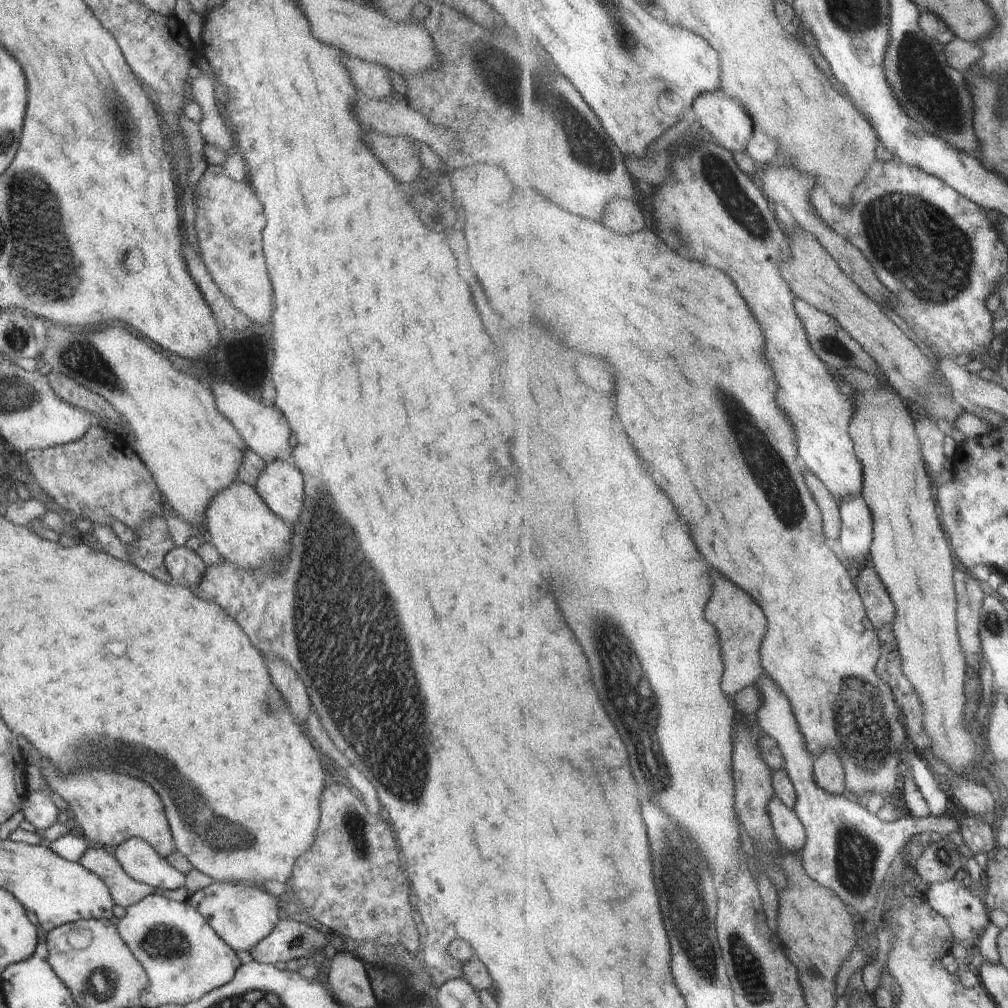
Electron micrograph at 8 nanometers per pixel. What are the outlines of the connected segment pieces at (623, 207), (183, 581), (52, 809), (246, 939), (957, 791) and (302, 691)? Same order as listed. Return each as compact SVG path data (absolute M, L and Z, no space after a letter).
M622 198L622 200L616 200L608 206L608 212L606 212L606 218L604 222L608 224L608 228L616 230L616 232L632 232L636 228L646 228L646 216L640 208L639 199Z
M185 546L170 550L165 556L165 565L174 582L189 588L202 580L207 569L200 555Z
M45 792L27 794L21 804L21 810L24 812L24 818L35 826L39 833L56 823L59 814L49 794Z
M215 881L191 894L189 901L208 921L212 930L236 952L250 952L274 930L279 921L275 896L247 881Z
M933 747L921 753L930 763L933 771L944 781L948 780L950 782L955 801L959 806L974 814L974 816L991 819L996 812L996 808L998 808L999 800L996 800L994 792L984 784L984 781L974 781L972 778L956 774L946 762L942 762L936 756Z
M268 660L268 672L272 676L274 686L280 690L280 694L286 698L290 712L298 722L306 720L306 714L310 710L310 700L306 694L306 688L298 674L284 662L284 660Z

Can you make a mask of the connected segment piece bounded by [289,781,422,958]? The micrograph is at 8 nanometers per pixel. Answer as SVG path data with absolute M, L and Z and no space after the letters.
M345 781L325 788L319 807L320 818L314 844L308 852L296 858L289 888L300 898L308 914L328 926L332 935L343 934L358 945L368 942L376 946L401 944L413 957L420 958L422 950L408 897L411 894L410 884L400 868L400 852L388 824L384 822L384 815L372 814Z

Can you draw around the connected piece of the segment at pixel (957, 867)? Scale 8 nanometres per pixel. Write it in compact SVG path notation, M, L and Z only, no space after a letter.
M948 837L927 845L922 856L914 862L917 872L930 884L940 884L956 878L965 866L960 848Z

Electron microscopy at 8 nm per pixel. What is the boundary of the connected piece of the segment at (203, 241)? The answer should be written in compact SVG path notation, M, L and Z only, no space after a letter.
M208 164L195 186L193 224L202 262L222 294L251 322L270 322L274 298L262 256L262 230L266 222L250 183L228 177L220 165Z

